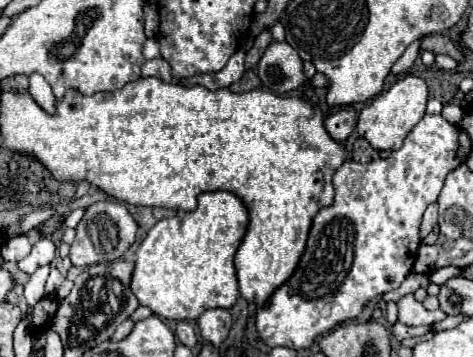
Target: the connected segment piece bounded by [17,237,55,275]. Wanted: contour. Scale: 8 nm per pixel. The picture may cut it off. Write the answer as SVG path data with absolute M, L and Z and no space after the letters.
M43 237L43 239L39 239L39 241L33 245L31 253L29 253L25 259L21 259L17 265L19 265L21 271L25 271L25 273L31 275L31 273L35 273L37 267L49 265L53 259L55 259L55 245L53 245L51 239Z

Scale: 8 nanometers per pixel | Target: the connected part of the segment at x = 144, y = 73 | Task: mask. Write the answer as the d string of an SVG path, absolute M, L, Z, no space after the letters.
M151 59L151 61L145 61L141 65L141 77L159 77L161 81L169 83L173 77L171 77L171 65L165 61L165 59Z

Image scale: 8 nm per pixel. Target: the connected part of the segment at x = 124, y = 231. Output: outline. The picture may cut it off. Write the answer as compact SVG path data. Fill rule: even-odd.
M97 201L85 209L85 215L75 227L75 231L77 235L75 235L75 241L71 243L69 259L75 267L89 267L95 263L111 263L117 257L121 257L135 243L137 223L123 203Z

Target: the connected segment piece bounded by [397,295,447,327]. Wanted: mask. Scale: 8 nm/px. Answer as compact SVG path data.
M405 295L399 303L399 321L403 325L411 325L411 327L417 327L417 325L429 325L429 323L437 323L441 319L445 319L447 315L437 309L437 311L427 311L423 307L423 303L415 301L413 295Z

